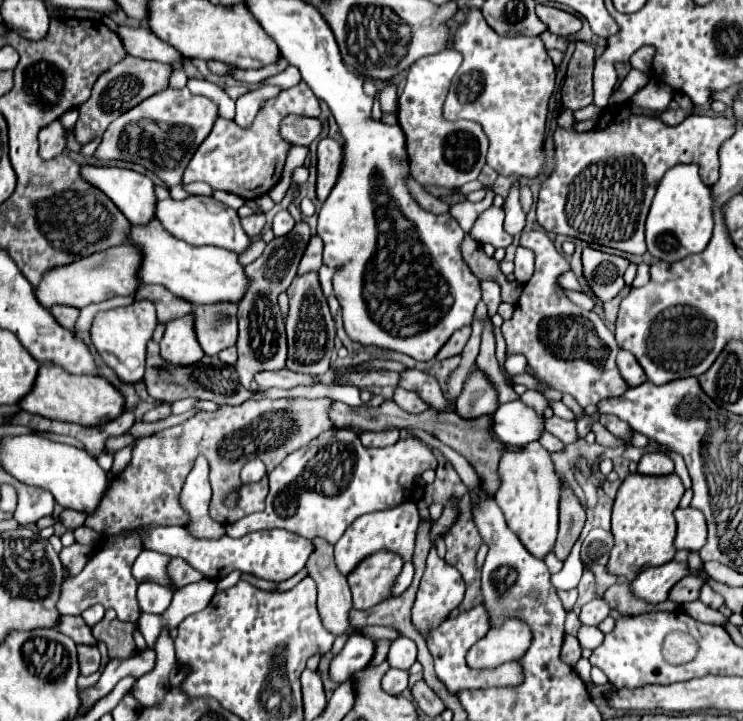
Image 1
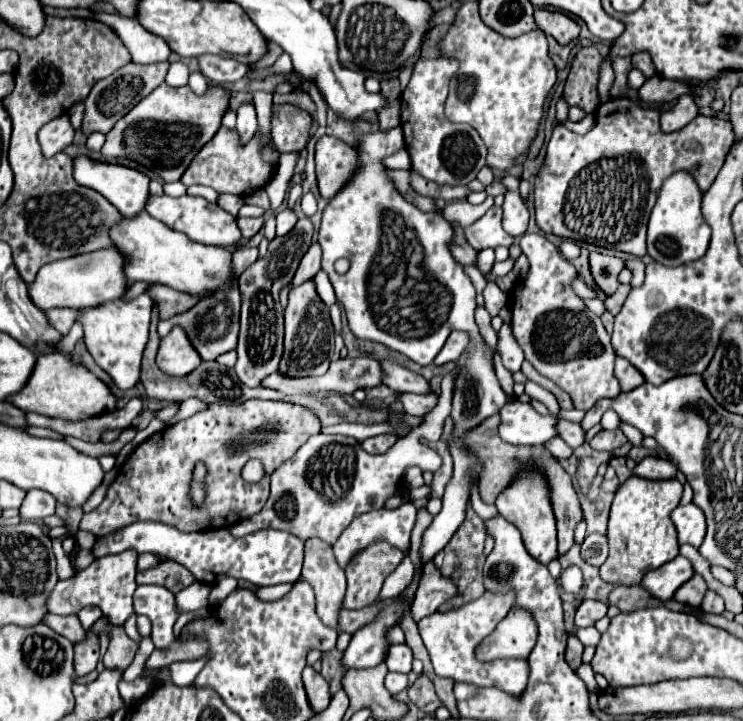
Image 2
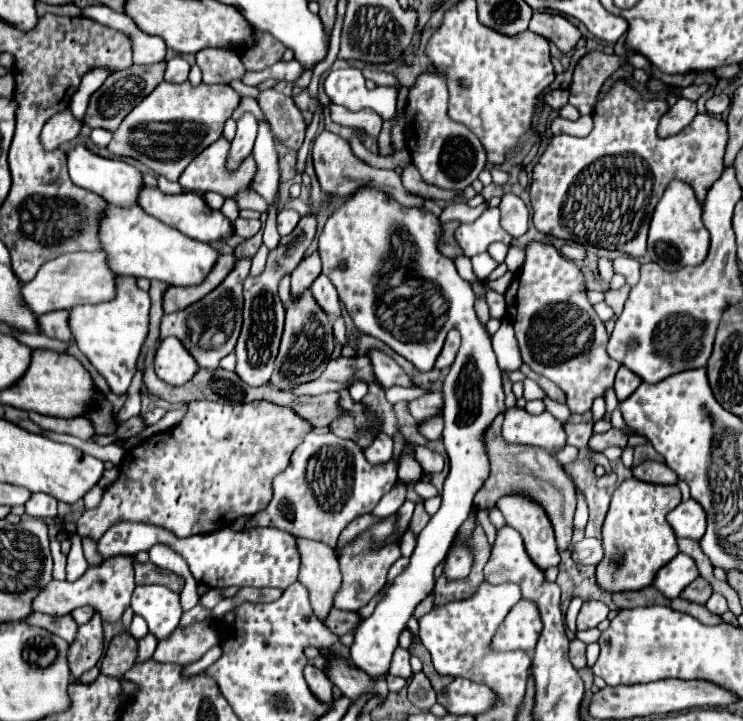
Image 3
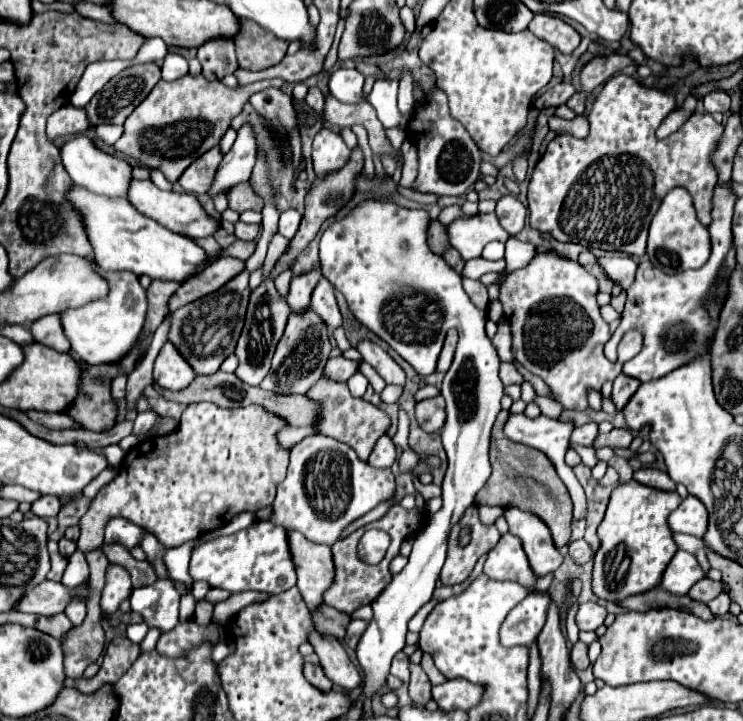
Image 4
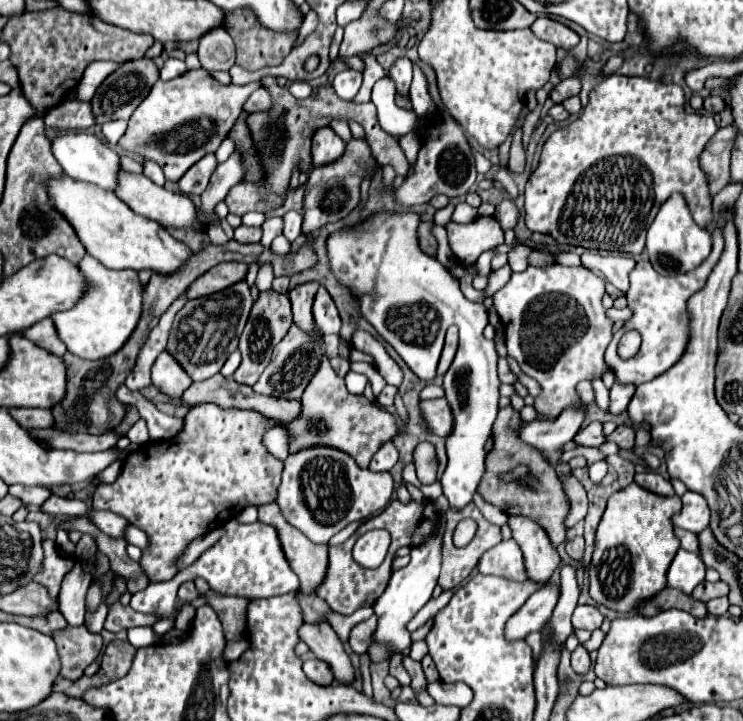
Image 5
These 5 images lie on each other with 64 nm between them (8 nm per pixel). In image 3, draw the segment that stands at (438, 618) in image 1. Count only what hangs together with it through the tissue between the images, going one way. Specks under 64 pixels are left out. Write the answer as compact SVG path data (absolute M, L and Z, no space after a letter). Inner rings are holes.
M432 590L432 592L414 608L414 618L422 618L424 614L428 614L428 612L434 608L434 598L436 598L436 596L434 596L434 590Z

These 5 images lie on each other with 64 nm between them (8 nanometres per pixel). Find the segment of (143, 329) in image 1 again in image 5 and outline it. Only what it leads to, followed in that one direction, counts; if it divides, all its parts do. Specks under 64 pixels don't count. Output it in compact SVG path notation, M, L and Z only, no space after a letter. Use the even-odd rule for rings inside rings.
M84 256L80 270L92 280L92 288L86 292L84 300L66 312L52 314L52 320L60 332L60 338L66 342L68 352L86 358L100 360L116 354L136 330L142 316L142 284L138 274L132 270L108 270L96 258ZM124 384L116 390L116 398L122 404L132 404L138 408L140 416L148 424L148 432L150 432L152 440L168 440L168 438L176 436L176 432L180 432L180 428L182 428L180 418L158 412L158 408L154 404L148 404L148 400L140 392L128 392L128 388Z

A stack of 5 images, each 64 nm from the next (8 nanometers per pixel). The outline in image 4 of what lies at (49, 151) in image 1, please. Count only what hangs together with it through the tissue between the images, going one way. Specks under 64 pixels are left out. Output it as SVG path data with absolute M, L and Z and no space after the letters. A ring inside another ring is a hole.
M72 104L56 110L46 124L46 136L50 142L54 142L60 136L76 136L82 134L88 128L88 118L84 110L74 108Z

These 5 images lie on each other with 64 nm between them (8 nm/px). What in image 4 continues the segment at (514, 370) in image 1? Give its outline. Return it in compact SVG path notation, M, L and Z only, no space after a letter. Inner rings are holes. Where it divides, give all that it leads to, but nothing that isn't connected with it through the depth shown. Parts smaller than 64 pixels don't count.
M502 318L498 322L498 332L492 338L492 344L498 350L500 362L508 362L508 364L514 364L516 362L514 360L514 354L512 354L512 332L510 332L510 326L508 326L508 320L506 318Z

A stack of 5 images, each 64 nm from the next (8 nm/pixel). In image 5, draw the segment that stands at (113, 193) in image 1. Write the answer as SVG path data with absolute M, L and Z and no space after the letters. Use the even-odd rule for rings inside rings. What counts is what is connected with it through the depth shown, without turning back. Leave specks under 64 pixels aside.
M82 132L58 136L52 142L52 152L54 152L54 156L56 156L56 160L62 166L66 176L80 180L80 182L94 184L94 186L108 190L108 192L114 192L118 188L118 174L122 172L120 156L114 150L110 150L106 144L102 144L96 136L82 134Z

